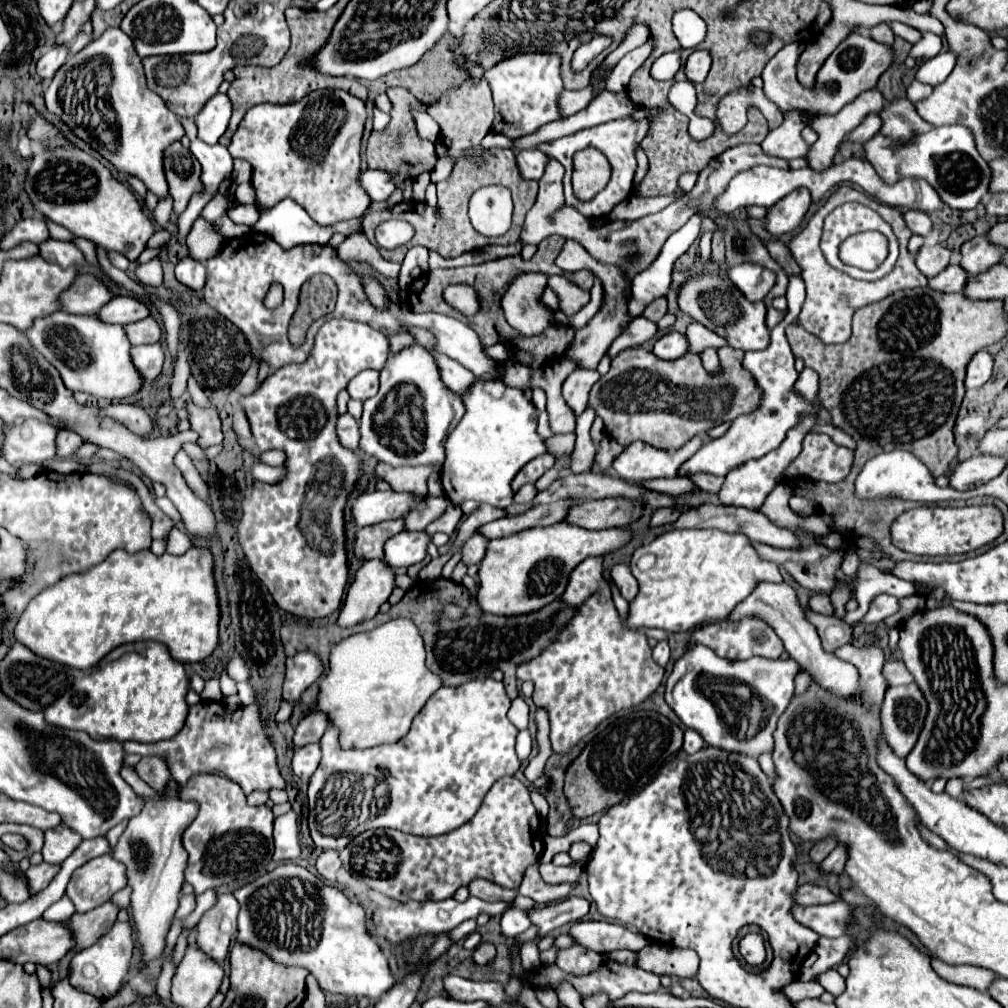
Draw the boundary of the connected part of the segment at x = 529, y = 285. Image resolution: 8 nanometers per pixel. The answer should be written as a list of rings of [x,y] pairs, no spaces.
[[[542,273],[518,275],[502,297],[507,322],[522,335],[538,335],[554,323],[554,311],[542,301],[546,279]]]

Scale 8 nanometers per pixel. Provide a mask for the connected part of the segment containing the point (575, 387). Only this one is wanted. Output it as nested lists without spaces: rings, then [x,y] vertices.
[[[576,369],[570,373],[570,377],[562,385],[562,397],[566,405],[572,409],[572,413],[578,417],[588,405],[588,389],[600,379],[598,371],[588,369]]]

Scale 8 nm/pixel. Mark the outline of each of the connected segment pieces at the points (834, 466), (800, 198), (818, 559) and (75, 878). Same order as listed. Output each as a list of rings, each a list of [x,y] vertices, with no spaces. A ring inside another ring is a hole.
[[[808,433],[802,443],[802,453],[792,467],[784,471],[786,481],[814,479],[826,483],[838,483],[848,477],[854,461],[854,451],[836,445],[828,435]]]
[[[800,187],[792,193],[788,193],[774,207],[770,207],[768,217],[766,217],[768,231],[774,237],[794,231],[800,225],[808,207],[810,207],[810,191],[806,187]]]
[[[752,543],[756,553],[772,561],[792,575],[792,579],[814,591],[814,593],[830,593],[836,585],[836,571],[844,559],[844,551],[830,551],[822,545],[810,545],[798,551],[792,549],[776,549],[764,543]]]
[[[106,853],[90,859],[72,873],[66,895],[74,903],[76,913],[86,913],[106,903],[122,887],[126,887],[124,865]]]

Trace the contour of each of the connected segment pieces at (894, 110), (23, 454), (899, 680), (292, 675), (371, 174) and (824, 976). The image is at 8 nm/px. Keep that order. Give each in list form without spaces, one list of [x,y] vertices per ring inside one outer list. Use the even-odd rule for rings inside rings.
[[[894,99],[878,115],[882,119],[880,131],[902,143],[916,133],[926,133],[928,129],[932,129],[932,125],[928,125],[922,117],[918,117],[914,103],[908,99]]]
[[[26,419],[22,425],[6,429],[6,441],[2,445],[4,459],[8,463],[24,461],[42,465],[56,457],[58,429],[38,419]]]
[[[902,659],[888,661],[884,665],[884,677],[886,677],[888,685],[904,685],[904,683],[912,683],[914,681],[912,673],[906,669],[906,665],[904,665]]]
[[[310,651],[288,657],[282,697],[288,701],[300,701],[300,693],[308,685],[312,685],[322,675],[322,671],[324,671],[324,667],[322,667],[320,659]]]
[[[378,169],[360,171],[358,183],[370,195],[372,201],[386,201],[392,195],[392,191],[396,189],[390,175],[386,171],[378,171]]]
[[[828,969],[828,971],[820,973],[820,975],[816,977],[816,981],[818,981],[828,993],[832,993],[834,997],[838,997],[838,995],[844,991],[844,977],[842,977],[836,969]]]

